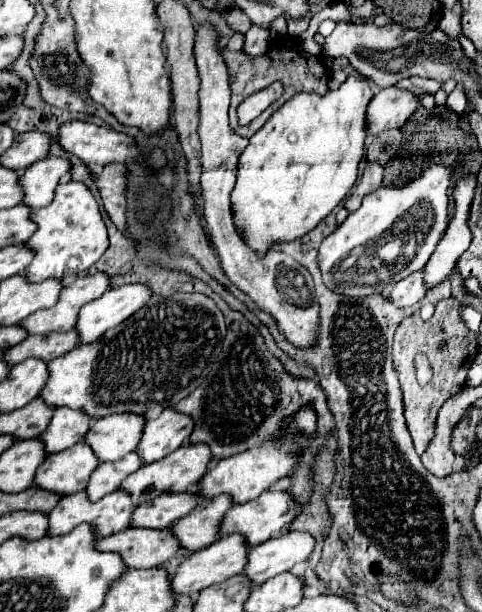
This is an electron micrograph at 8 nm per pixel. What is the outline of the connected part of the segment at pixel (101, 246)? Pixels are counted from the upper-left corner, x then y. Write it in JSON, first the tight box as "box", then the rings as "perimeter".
{"box":[25,182,107,284],"perimeter":[[[69,182],[55,188],[55,198],[49,206],[31,210],[31,222],[37,224],[35,234],[27,240],[27,248],[35,252],[29,270],[25,270],[25,278],[33,284],[55,278],[61,280],[67,272],[69,258],[77,256],[81,260],[83,272],[87,272],[107,250],[107,228],[103,224],[99,204],[93,194],[81,182]]]}

